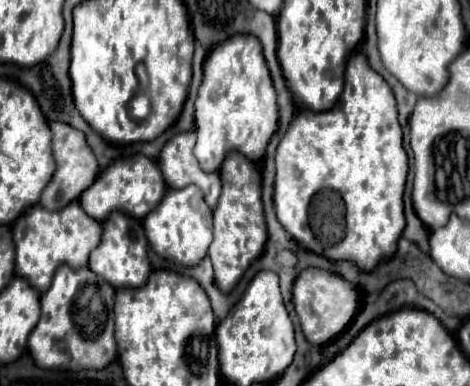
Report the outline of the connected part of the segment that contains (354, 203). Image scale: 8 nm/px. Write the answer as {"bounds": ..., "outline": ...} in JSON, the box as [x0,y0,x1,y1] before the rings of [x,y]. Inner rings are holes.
{"bounds":[275,55,409,273],"outline":[[[351,55],[347,61],[345,73],[345,107],[337,103],[331,111],[313,113],[313,111],[299,111],[291,121],[291,127],[283,135],[277,153],[277,177],[275,177],[275,213],[283,229],[307,251],[323,255],[331,261],[351,261],[357,269],[371,273],[381,261],[389,259],[397,251],[397,241],[405,229],[405,215],[403,215],[403,191],[409,171],[407,153],[403,149],[403,133],[397,121],[397,105],[391,87],[383,81],[383,77],[367,65],[363,55]],[[321,189],[339,191],[345,201],[345,219],[347,219],[347,237],[331,247],[323,249],[315,239],[309,227],[309,203],[315,193]]]}

